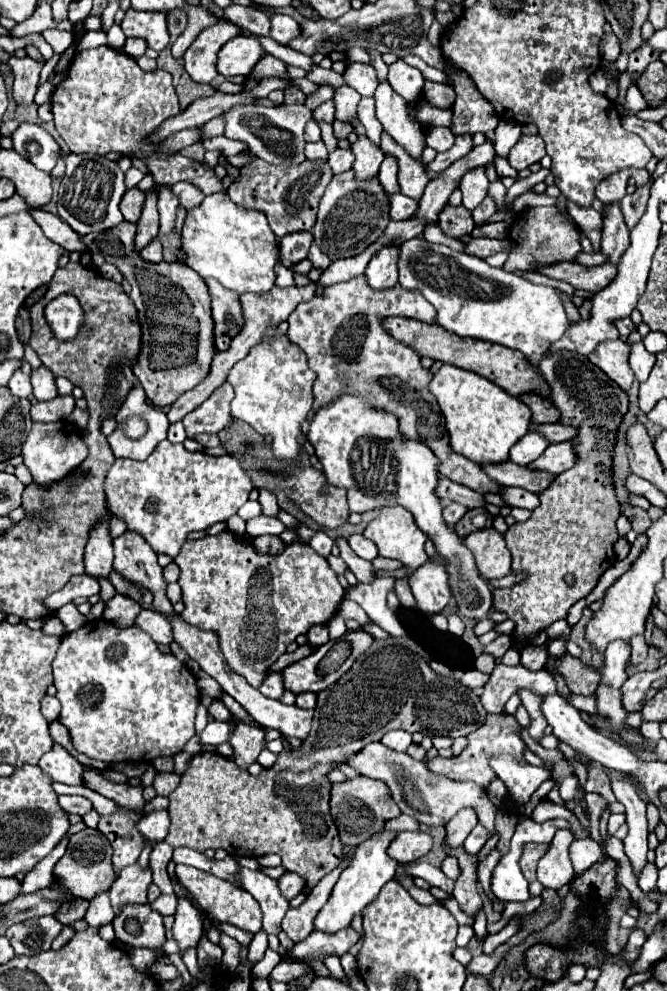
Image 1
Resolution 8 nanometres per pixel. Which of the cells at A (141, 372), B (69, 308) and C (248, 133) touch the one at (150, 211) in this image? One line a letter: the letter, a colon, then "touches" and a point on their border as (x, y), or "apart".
A: touches (133, 238)
B: apart
C: apart

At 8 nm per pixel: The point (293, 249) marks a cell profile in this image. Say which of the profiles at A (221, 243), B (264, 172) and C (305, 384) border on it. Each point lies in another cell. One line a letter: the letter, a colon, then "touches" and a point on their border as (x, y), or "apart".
A: touches (278, 252)
B: touches (296, 232)
C: apart

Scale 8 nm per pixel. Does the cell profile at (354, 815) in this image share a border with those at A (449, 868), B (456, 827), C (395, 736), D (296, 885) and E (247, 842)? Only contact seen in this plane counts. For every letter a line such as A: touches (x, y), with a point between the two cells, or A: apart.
A: apart
B: apart
C: apart
D: apart
E: touches (332, 816)

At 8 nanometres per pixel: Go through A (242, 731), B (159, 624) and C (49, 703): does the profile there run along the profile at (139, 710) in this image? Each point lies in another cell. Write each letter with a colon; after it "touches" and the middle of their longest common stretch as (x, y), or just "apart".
A: apart
B: touches (147, 633)
C: touches (60, 705)

